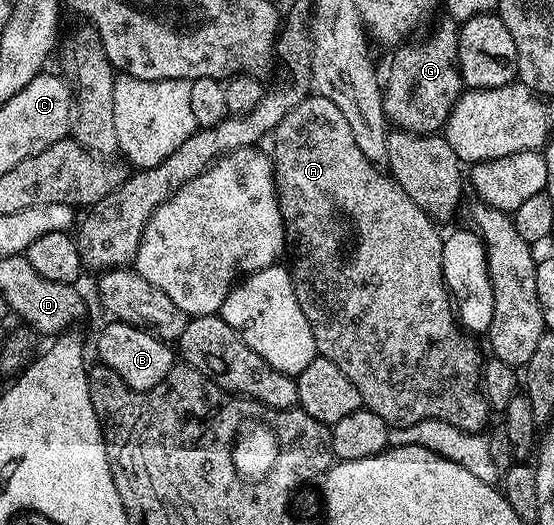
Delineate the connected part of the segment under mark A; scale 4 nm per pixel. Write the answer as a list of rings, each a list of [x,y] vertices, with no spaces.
[[[310,94],[300,100],[283,118],[283,122],[279,122],[273,129],[272,140],[277,205],[285,223],[285,238],[291,252],[293,248],[293,264],[291,263],[293,289],[303,314],[307,314],[307,322],[311,322],[311,334],[315,334],[315,346],[320,356],[335,362],[335,366],[339,366],[339,370],[343,370],[343,374],[347,374],[347,378],[355,382],[361,395],[362,405],[379,414],[379,418],[383,418],[390,426],[414,424],[420,420],[446,420],[458,430],[481,432],[489,416],[491,417],[491,409],[489,403],[485,401],[483,391],[483,355],[481,356],[476,342],[473,341],[476,339],[459,327],[454,303],[444,282],[441,249],[443,236],[442,233],[437,233],[438,225],[424,210],[415,206],[411,198],[407,198],[405,191],[397,185],[392,176],[382,171],[378,165],[372,164],[363,154],[363,150],[355,146],[355,134],[351,134],[347,118],[343,118],[343,110],[339,110],[339,106],[331,102],[331,98]]]

